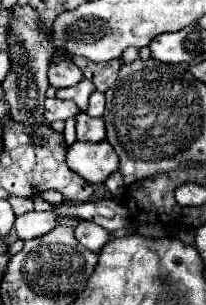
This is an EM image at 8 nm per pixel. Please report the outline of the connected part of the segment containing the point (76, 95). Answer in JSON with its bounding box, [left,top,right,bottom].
[55,79,95,111]

